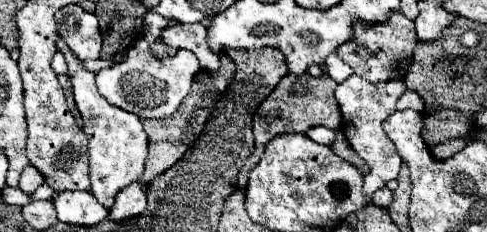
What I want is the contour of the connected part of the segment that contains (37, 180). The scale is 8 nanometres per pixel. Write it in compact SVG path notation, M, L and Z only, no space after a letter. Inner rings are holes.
M28 165L26 169L24 169L24 173L22 173L22 177L20 177L20 189L26 193L26 195L32 195L36 189L38 189L38 185L42 185L44 181L42 181L42 175L38 175L38 169L34 169L32 165Z

